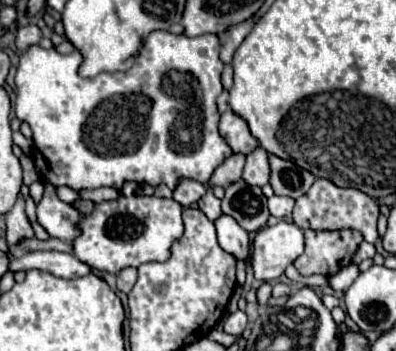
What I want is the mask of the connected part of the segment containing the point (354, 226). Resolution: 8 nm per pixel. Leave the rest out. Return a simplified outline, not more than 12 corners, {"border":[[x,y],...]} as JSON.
{"border":[[317,178],[297,198],[307,230],[357,230],[375,242],[379,206]]}

